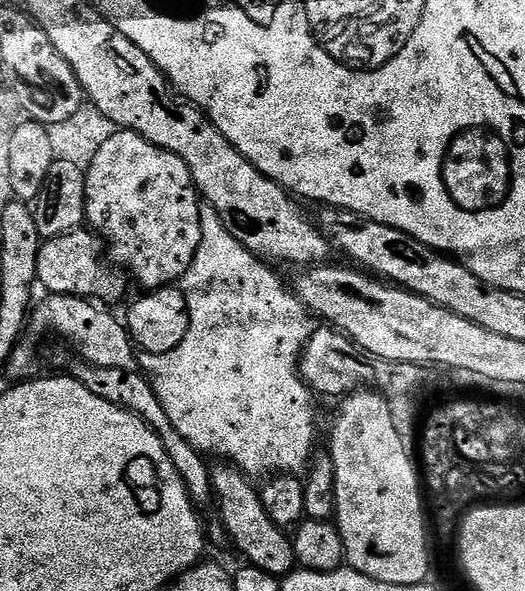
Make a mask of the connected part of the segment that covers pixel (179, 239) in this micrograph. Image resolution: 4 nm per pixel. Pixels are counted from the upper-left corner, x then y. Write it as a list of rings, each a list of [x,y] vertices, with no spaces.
[[[116,129],[106,137],[96,148],[91,163],[85,166],[86,225],[103,239],[110,261],[129,272],[134,281],[136,278],[144,291],[178,283],[193,264],[193,256],[197,256],[201,244],[201,199],[193,176],[181,156],[149,144],[137,132]]]

